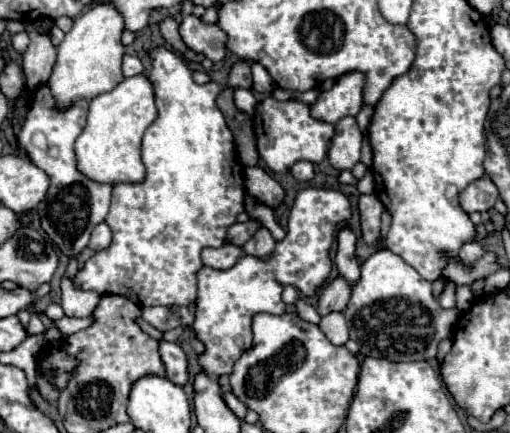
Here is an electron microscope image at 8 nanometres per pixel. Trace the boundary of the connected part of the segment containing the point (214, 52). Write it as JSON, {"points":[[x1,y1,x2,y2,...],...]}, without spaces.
{"points":[[184,16,180,24,180,36,188,48,204,54,212,62,220,62,226,56,226,34,216,24,206,24,198,16]]}

